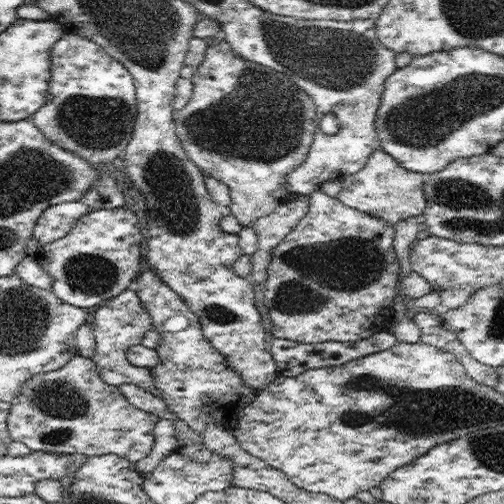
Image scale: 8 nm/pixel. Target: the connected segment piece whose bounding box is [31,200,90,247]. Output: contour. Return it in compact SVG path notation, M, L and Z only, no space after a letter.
M81 200L49 206L37 220L31 239L36 239L41 247L54 242L68 234L76 221L89 212L89 206Z

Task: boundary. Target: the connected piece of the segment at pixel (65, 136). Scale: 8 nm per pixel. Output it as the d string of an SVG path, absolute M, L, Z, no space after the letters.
M63 34L52 48L50 63L50 90L44 104L32 116L34 124L48 140L78 155L90 165L110 166L116 158L121 157L132 138L138 114L133 76L98 44L78 34Z

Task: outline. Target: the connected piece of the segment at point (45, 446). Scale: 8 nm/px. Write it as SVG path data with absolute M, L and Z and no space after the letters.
M79 354L71 358L60 370L41 372L31 376L19 396L11 402L7 423L10 438L24 443L33 451L60 452L72 456L79 453L86 457L117 454L136 463L150 454L155 443L153 430L159 419L155 414L130 404L119 387L104 382L92 358Z

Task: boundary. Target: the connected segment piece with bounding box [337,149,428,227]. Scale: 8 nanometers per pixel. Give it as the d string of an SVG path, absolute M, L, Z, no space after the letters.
M377 149L375 153L368 159L364 168L356 174L348 175L340 180L342 183L341 191L338 193L338 198L346 205L360 212L371 214L381 218L384 222L390 223L393 227L397 222L412 218L413 216L420 216L424 214L424 209L428 204L424 192L424 179L421 173L415 173L403 166L400 166L390 154L385 151Z

